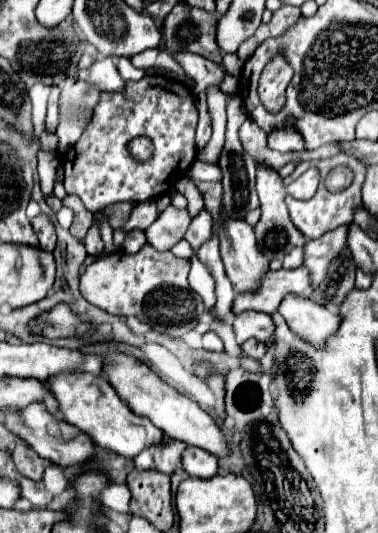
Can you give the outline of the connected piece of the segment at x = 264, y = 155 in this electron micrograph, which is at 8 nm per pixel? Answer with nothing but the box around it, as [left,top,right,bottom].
[238,119,320,169]

